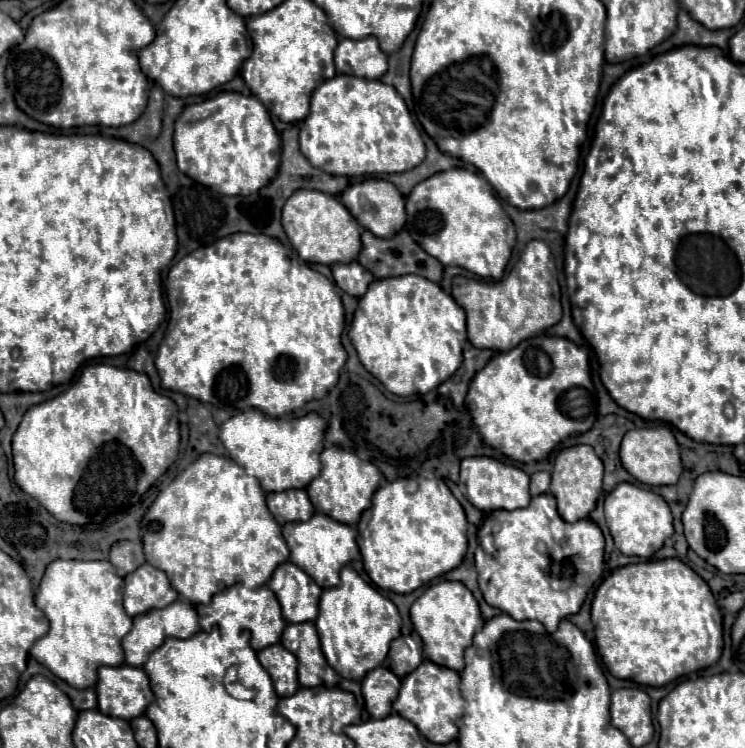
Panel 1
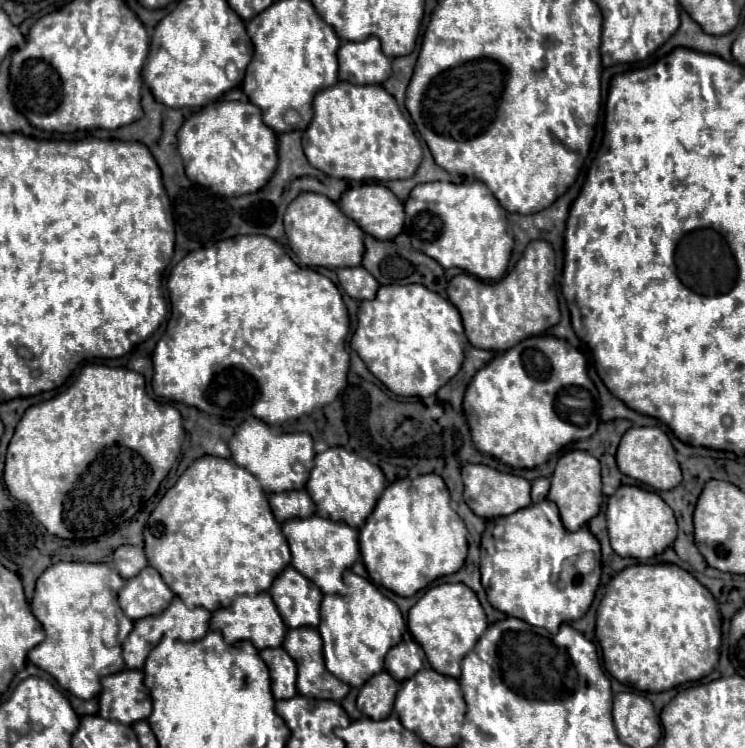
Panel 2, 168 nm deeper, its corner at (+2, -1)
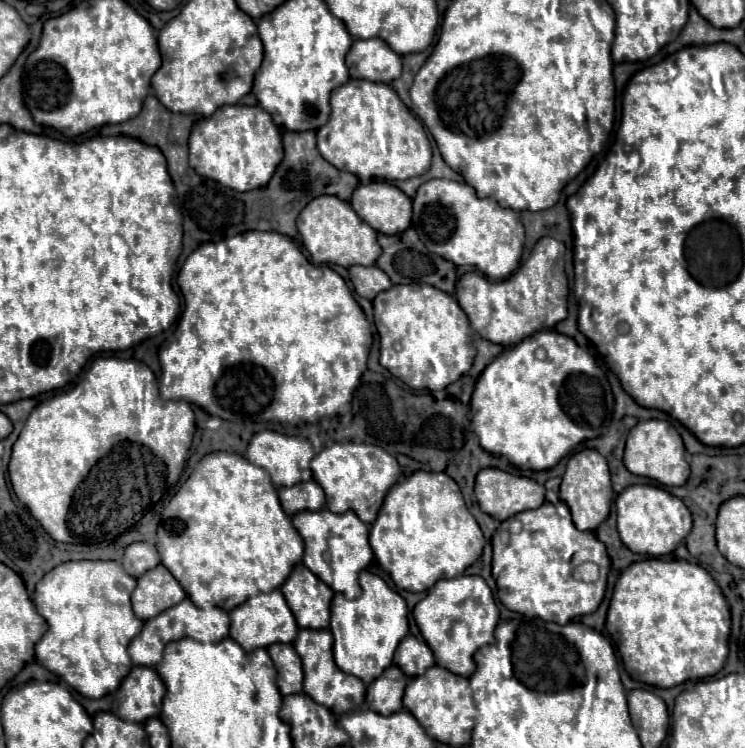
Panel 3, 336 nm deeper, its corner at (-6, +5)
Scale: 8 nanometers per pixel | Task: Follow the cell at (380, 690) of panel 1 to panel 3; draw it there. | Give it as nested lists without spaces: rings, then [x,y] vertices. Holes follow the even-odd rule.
[[[391,665],[383,671],[381,677],[377,677],[369,685],[369,707],[381,715],[391,715],[395,711],[401,711],[403,703],[403,691],[407,685],[407,675],[399,671],[399,667]]]

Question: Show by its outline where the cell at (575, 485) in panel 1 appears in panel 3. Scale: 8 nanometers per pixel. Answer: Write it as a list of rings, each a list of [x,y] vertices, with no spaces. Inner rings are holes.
[[[583,449],[571,455],[561,483],[561,499],[567,503],[577,529],[595,531],[607,519],[611,511],[611,499],[613,499],[607,459],[599,455],[595,449]]]

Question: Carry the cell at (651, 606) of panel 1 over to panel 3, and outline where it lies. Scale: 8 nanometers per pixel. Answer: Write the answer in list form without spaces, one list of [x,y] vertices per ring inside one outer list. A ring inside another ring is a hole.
[[[651,557],[629,565],[617,579],[605,631],[635,681],[667,689],[715,675],[729,653],[729,627],[727,601],[703,567],[683,559]]]

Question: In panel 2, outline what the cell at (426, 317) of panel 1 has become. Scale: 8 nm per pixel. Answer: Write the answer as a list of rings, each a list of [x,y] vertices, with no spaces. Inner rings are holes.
[[[383,285],[375,299],[359,305],[359,327],[351,339],[351,347],[365,361],[367,369],[393,393],[403,397],[431,397],[463,365],[463,345],[467,339],[465,331],[461,331],[461,321],[455,305],[425,285]]]

